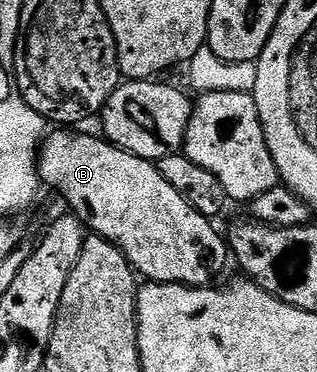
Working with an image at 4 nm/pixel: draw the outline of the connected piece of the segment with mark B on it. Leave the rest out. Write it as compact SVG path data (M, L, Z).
M54 130L42 141L38 153L38 174L43 185L55 188L66 199L71 213L77 216L93 235L112 242L125 254L139 277L155 284L186 284L205 288L226 268L228 244L213 228L211 217L200 214L160 174L157 163L145 160L123 148L117 148L97 135L85 136L82 130Z

